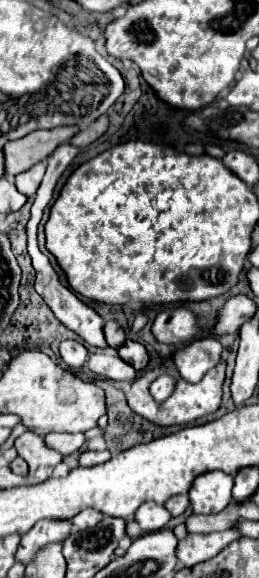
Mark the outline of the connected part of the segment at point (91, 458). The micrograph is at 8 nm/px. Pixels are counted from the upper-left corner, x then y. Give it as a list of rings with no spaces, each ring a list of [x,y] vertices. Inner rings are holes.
[[[102,450],[102,452],[82,452],[80,456],[80,466],[98,466],[98,464],[104,464],[112,458],[112,454],[108,450]]]

